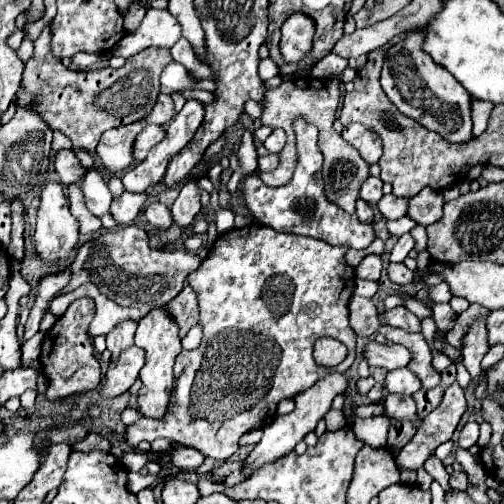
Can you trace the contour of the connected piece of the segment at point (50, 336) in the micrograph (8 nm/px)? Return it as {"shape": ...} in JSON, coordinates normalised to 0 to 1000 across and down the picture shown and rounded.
{"shape":[[[161,591],[149,595],[145,607],[133,611],[133,619],[109,639],[109,647],[89,663],[89,675],[81,683],[81,730],[85,746],[97,758],[97,770],[89,778],[93,794],[125,794],[145,782],[188,774],[200,758],[200,726],[188,706],[188,690],[177,675],[177,635],[185,631],[185,595]]]}

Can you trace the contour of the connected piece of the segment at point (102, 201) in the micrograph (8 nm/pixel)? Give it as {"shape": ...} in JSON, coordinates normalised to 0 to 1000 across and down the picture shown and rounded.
{"shape":[[[177,337],[165,361],[165,381],[169,381],[169,405],[173,413],[200,437],[204,450],[224,454],[230,440],[224,429],[216,429],[216,405],[224,397],[220,377],[212,373],[212,365],[204,361],[200,345],[188,337]]]}

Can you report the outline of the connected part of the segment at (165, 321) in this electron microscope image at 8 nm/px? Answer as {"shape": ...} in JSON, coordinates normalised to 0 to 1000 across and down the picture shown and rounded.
{"shape":[[[308,611],[300,615],[288,631],[276,635],[276,651],[268,659],[268,687],[284,690],[292,702],[292,718],[276,742],[284,770],[272,782],[272,798],[276,798],[276,817],[284,825],[300,825],[300,829],[319,829],[331,813],[335,802],[335,786],[343,778],[343,722],[351,702],[363,694],[359,690],[359,675],[355,675],[355,651],[351,643],[343,643],[343,631],[327,611]]]}

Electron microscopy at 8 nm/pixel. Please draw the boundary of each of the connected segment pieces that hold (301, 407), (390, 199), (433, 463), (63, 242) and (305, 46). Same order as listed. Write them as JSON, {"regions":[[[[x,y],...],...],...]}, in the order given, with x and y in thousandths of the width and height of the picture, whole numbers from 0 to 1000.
{"regions":[[[[653,742],[645,754],[629,758],[621,770],[613,770],[613,774],[597,778],[593,786],[585,786],[585,802],[589,802],[585,817],[565,821],[565,825],[546,825],[542,841],[534,841],[534,845],[522,849],[522,869],[506,881],[506,889],[498,893],[498,901],[494,901],[494,905],[486,909],[486,917],[482,917],[482,929],[478,929],[478,933],[482,933],[486,948],[494,948],[494,944],[498,944],[502,937],[510,937],[518,925],[542,921],[542,917],[550,917],[558,905],[581,897],[585,881],[593,881],[593,877],[605,869],[609,857],[625,853],[629,837],[633,837],[633,833],[645,825],[645,817],[657,810],[661,790],[665,790],[669,782],[681,782],[685,770],[688,770],[688,750],[685,750],[681,742]]],[[[764,385],[748,405],[752,421],[768,433],[768,437],[792,437],[796,429],[804,429],[804,413],[808,413],[808,397],[804,393],[788,393],[780,385]]],[[[859,901],[859,905],[851,905],[851,913],[843,917],[843,925],[839,925],[855,944],[859,944],[859,952],[867,952],[883,972],[891,972],[891,960],[887,960],[887,952],[891,952],[891,940],[887,940],[887,933],[883,933],[883,925],[879,925],[879,917]]],[[[93,357],[85,365],[81,393],[77,393],[77,413],[73,413],[73,448],[69,448],[65,476],[69,476],[69,492],[81,504],[89,524],[113,524],[117,516],[133,512],[137,500],[153,488],[157,444],[145,433],[145,425],[137,421],[137,401],[133,401],[133,389],[125,381],[125,369],[109,357]]],[[[585,24],[585,32],[573,32],[565,48],[558,52],[558,111],[569,127],[597,123],[621,95],[625,79],[625,44],[621,36]]]]}

